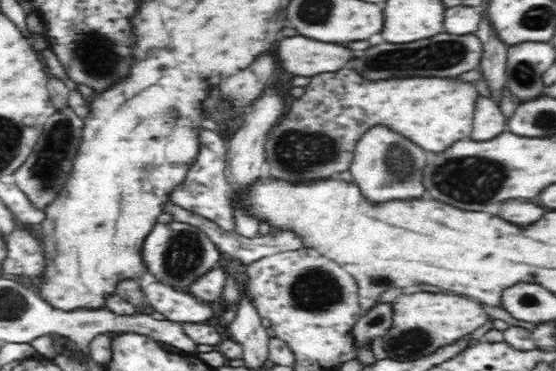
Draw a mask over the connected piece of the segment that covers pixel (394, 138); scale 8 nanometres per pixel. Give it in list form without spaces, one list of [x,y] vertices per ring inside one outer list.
[[[376,125],[369,128],[355,144],[350,171],[362,193],[372,201],[420,197],[424,195],[425,187],[422,184],[424,173],[421,169],[429,163],[431,156],[430,152],[423,151],[418,144],[406,139],[406,136],[394,133],[389,127]]]

